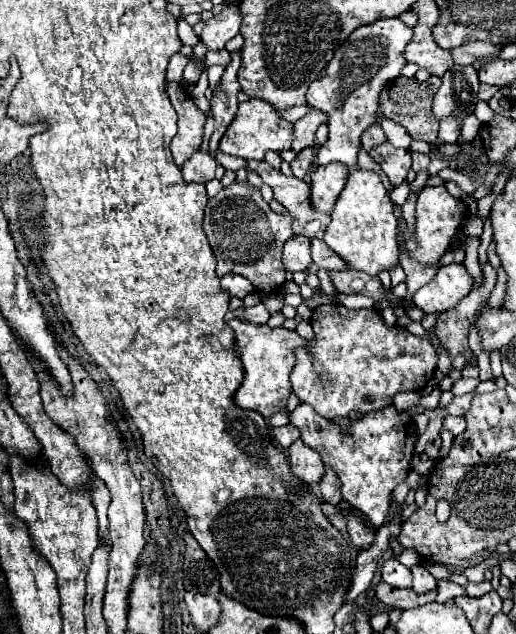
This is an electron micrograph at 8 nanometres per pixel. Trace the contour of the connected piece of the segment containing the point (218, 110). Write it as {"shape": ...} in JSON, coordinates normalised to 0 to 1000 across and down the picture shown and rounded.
{"shape":[[[453,82],[450,95],[438,104],[438,114],[430,120],[430,132],[426,132],[419,151],[411,151],[411,161],[407,161],[411,164],[411,180],[415,180],[415,211],[411,211],[407,230],[403,230],[407,246],[415,246],[426,237],[422,224],[430,218],[430,211],[438,208],[442,196],[450,192],[450,186],[457,180],[457,170],[461,170],[461,158],[457,158],[457,148],[465,145],[465,132],[457,126],[461,107],[465,107],[465,85]]]}

